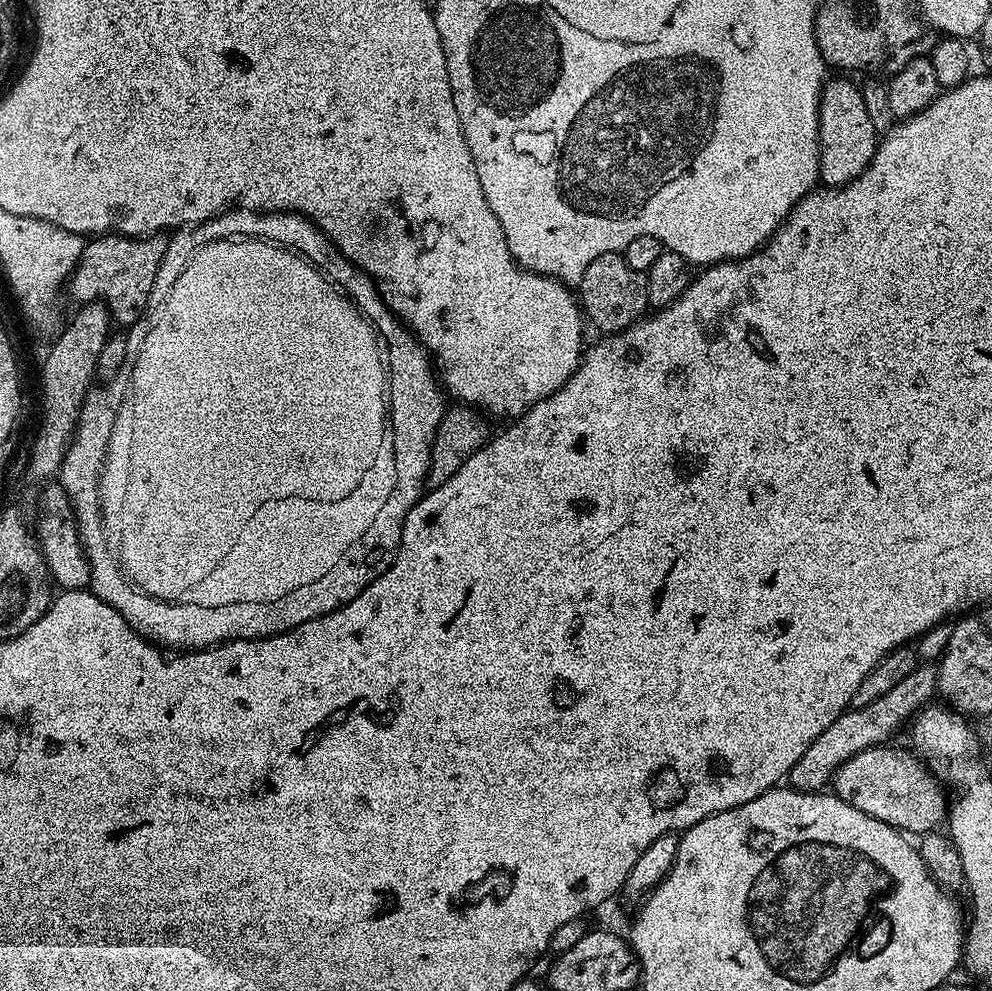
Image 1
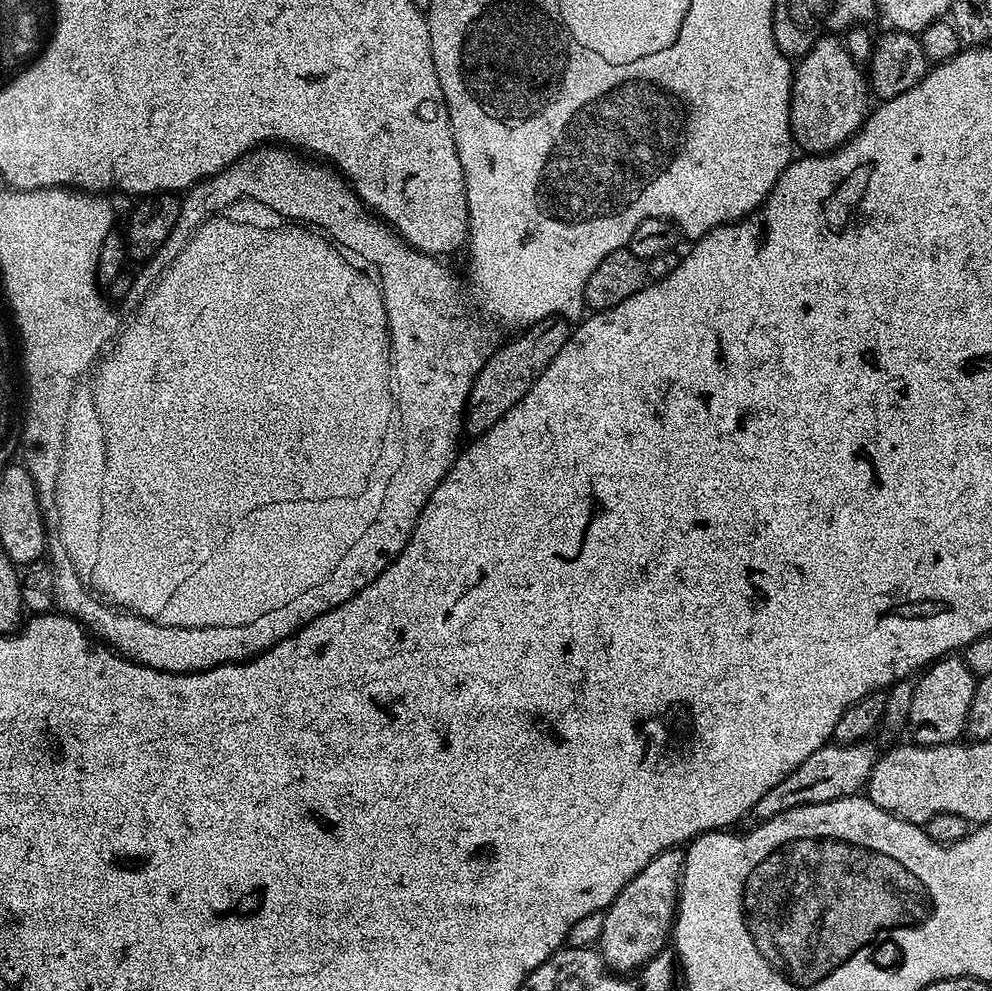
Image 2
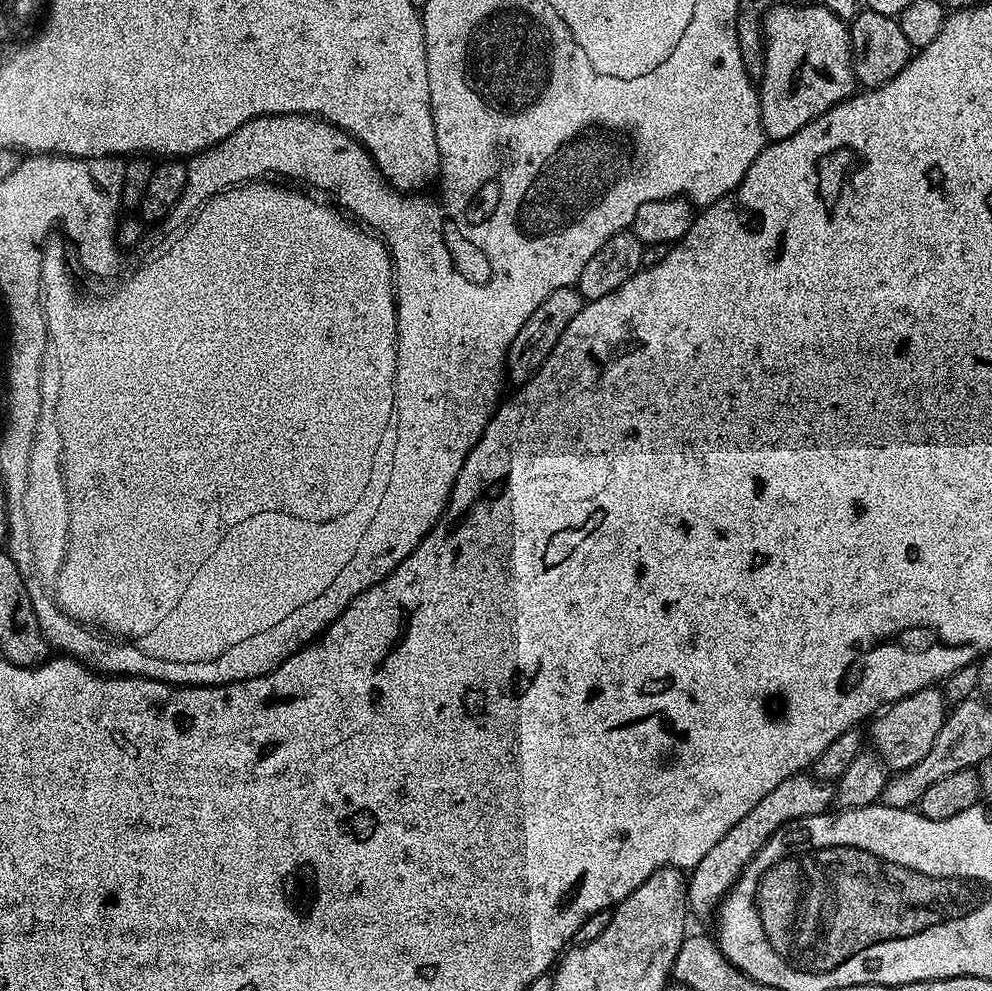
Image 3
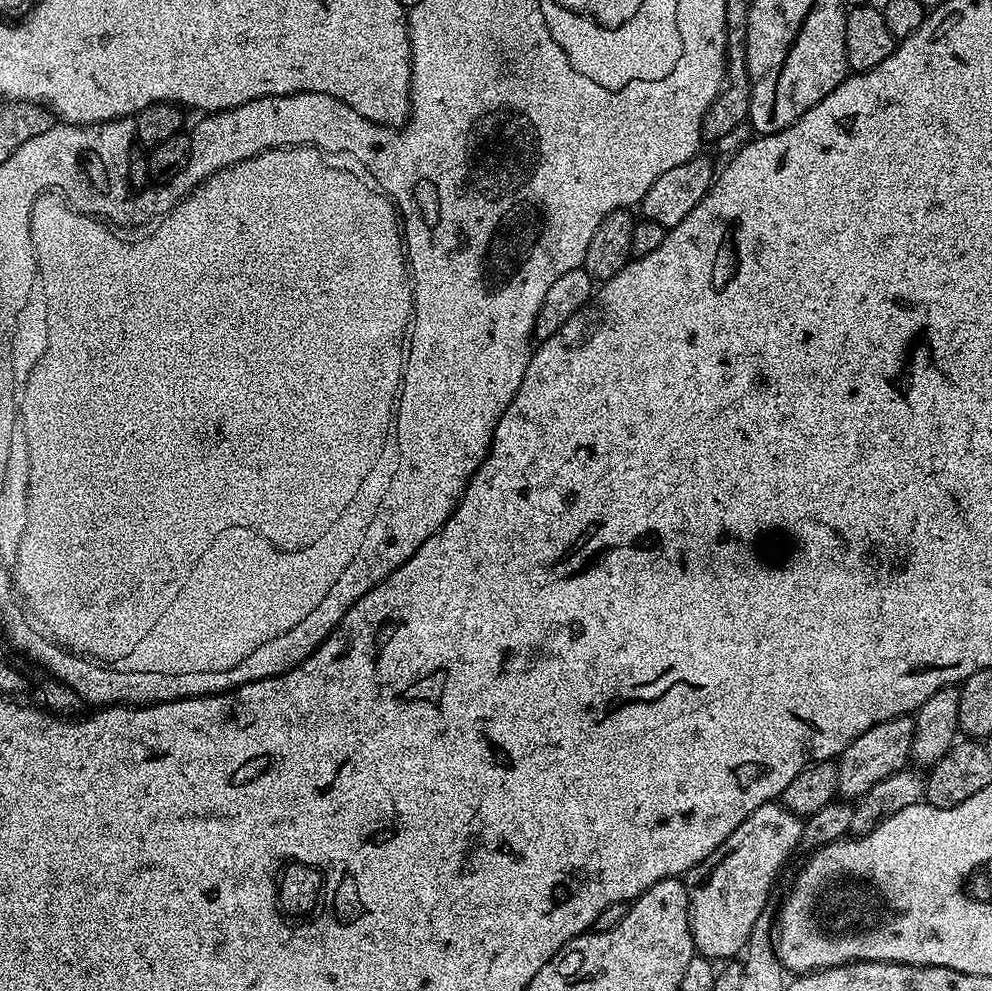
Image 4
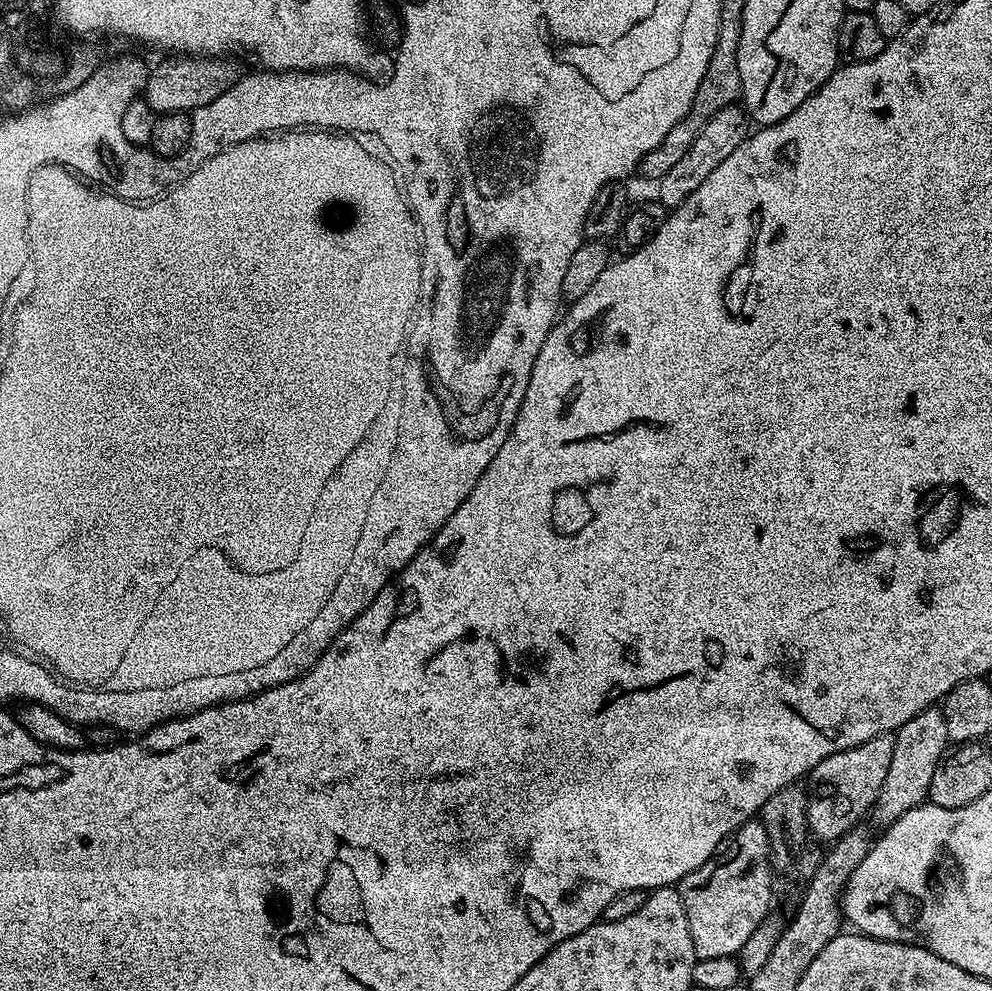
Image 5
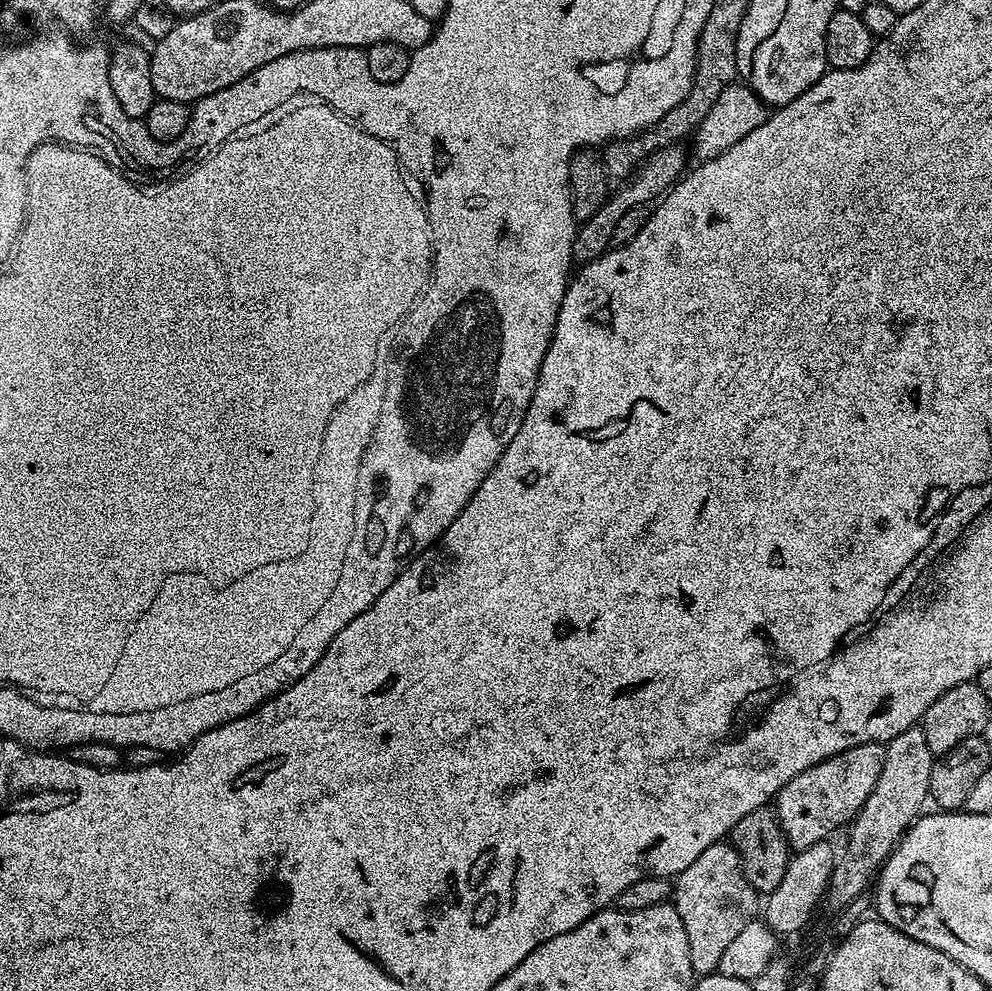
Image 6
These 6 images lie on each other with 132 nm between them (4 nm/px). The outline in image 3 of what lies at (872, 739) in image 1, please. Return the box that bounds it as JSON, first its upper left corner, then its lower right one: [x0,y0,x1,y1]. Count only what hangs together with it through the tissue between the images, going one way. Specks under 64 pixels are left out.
[688,774,834,916]

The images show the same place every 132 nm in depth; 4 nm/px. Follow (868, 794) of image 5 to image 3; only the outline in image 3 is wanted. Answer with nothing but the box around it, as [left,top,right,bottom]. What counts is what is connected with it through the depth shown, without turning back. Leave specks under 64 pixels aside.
[871,687,946,773]

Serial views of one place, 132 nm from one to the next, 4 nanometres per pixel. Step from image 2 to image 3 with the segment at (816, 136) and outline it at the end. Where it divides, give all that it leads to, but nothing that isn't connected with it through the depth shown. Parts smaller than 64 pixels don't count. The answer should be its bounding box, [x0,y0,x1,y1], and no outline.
[758,2,857,141]

